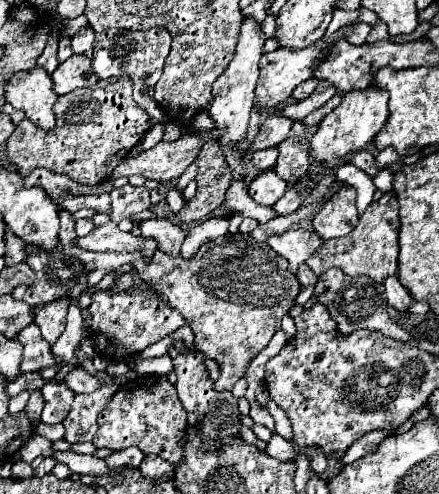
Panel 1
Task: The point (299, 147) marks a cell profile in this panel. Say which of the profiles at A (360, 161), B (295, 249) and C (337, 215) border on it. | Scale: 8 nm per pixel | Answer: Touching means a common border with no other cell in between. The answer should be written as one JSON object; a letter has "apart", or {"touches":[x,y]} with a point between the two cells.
{"A":"apart","B":"apart","C":"apart"}

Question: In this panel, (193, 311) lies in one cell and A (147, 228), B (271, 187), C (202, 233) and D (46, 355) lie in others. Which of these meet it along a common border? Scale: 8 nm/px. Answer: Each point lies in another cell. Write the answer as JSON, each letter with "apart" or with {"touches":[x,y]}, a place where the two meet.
{"A":{"touches":[167,253]},"B":"apart","C":{"touches":[200,247]},"D":"apart"}

